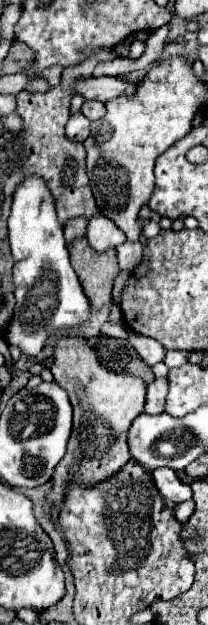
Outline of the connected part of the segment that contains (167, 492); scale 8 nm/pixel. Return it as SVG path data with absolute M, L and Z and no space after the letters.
M155 469L151 471L151 477L163 499L169 499L173 503L183 503L191 499L191 487L185 485L173 469Z

